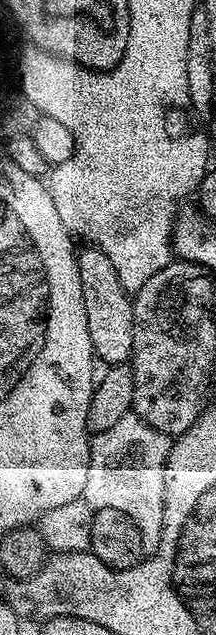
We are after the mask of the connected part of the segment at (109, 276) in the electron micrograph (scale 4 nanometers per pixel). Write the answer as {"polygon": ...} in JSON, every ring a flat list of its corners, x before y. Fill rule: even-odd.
{"polygon":[[95,246,82,249,77,253,77,270,80,272,81,298,84,300,85,315,88,316,88,334,94,355,106,366,125,365,131,354,134,327,131,297,120,284,112,262,101,249]]}

